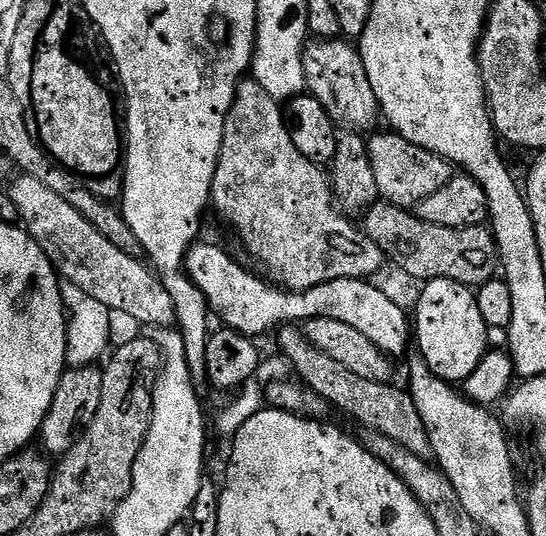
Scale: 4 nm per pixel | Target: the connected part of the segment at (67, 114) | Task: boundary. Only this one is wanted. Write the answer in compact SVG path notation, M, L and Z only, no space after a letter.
M37 65L39 69L35 71L35 93L39 93L37 101L37 111L43 127L45 141L38 145L43 149L43 157L47 157L63 173L71 173L76 179L82 181L93 181L89 179L105 179L113 170L118 170L123 159L123 131L119 126L119 111L113 108L113 99L109 96L109 91L97 80L88 66L83 69L86 73L85 79L55 79L55 77L69 77L67 65Z

